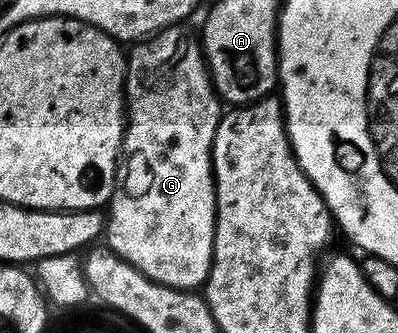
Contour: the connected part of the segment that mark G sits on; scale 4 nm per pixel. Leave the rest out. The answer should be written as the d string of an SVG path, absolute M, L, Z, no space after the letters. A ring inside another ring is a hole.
M174 25L165 28L164 31L159 31L155 35L149 36L148 39L138 42L137 47L132 52L131 50L127 55L127 66L125 68L125 99L127 100L127 122L123 127L123 170L119 175L119 182L116 184L113 198L109 200L107 204L107 212L109 211L109 219L107 215L107 222L103 227L104 238L109 238L109 243L107 243L108 250L112 251L113 254L119 256L123 261L127 261L135 269L139 269L145 274L151 281L163 284L164 287L178 287L180 291L188 291L190 289L197 289L204 284L205 280L209 278L209 270L213 264L213 242L215 241L215 221L217 220L217 185L213 181L213 142L215 141L215 133L217 132L217 127L221 123L221 116L223 114L223 103L219 98L214 86L213 80L211 78L211 72L205 62L205 52L199 42L198 36L193 35L189 31L184 31L184 26Z

